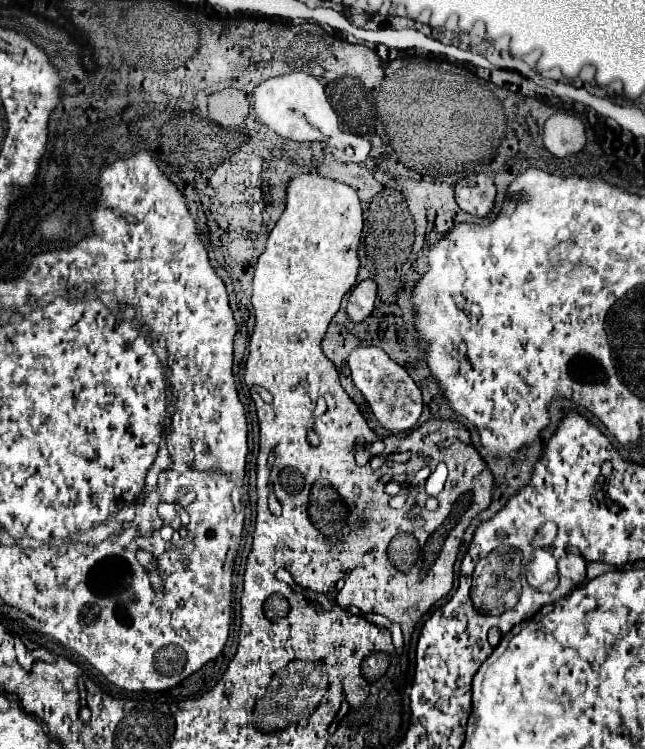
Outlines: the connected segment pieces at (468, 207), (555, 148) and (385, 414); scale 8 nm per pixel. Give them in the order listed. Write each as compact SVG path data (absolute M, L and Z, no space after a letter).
M469 174L455 184L455 200L461 210L485 216L493 208L495 184L487 174Z
M559 111L553 114L547 122L545 122L545 130L543 130L543 140L545 140L545 148L553 152L555 158L564 159L582 151L586 144L586 126L582 117L572 112Z
M375 346L355 348L347 364L349 364L355 386L361 390L375 418L385 430L393 434L401 434L417 426L421 412L423 412L423 398L421 398L421 390L411 380L411 376L405 372L405 368L395 364L381 348L375 348Z

